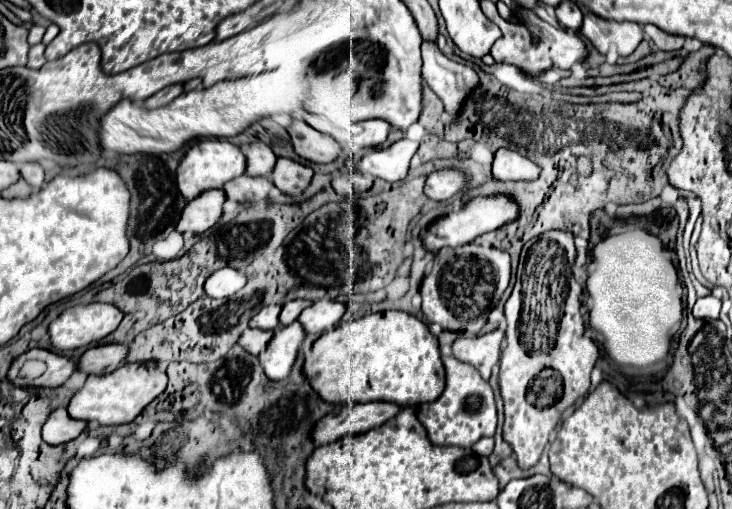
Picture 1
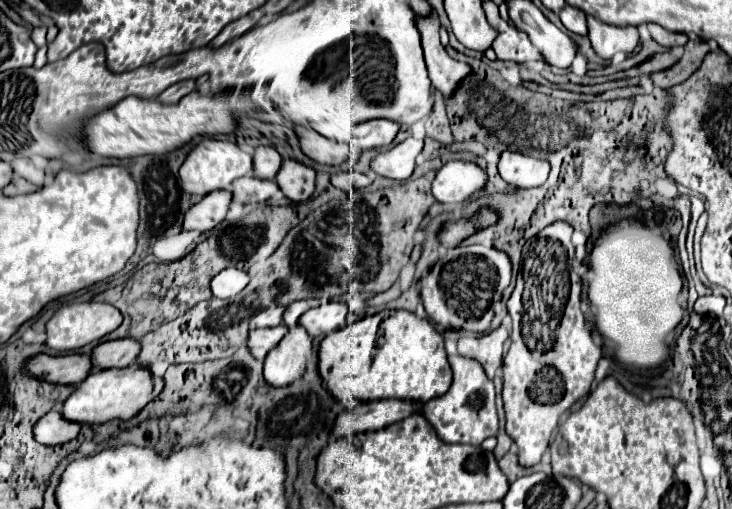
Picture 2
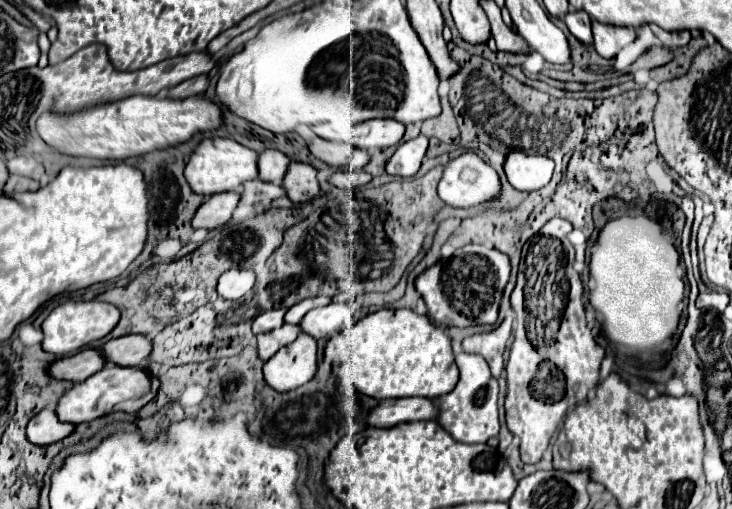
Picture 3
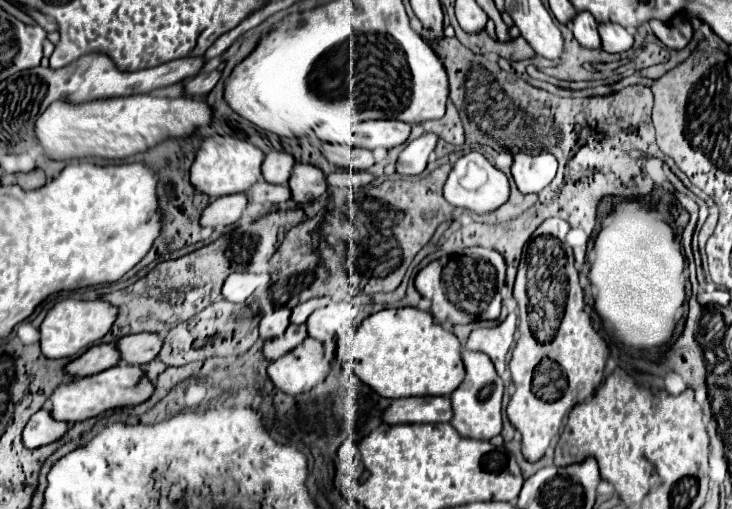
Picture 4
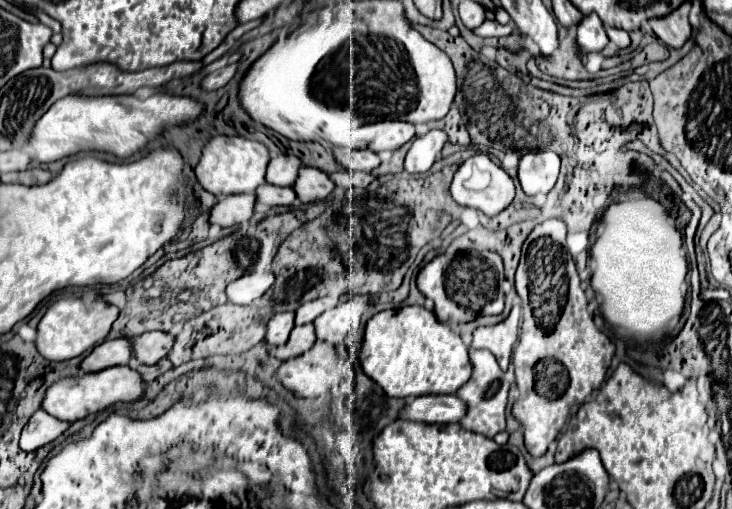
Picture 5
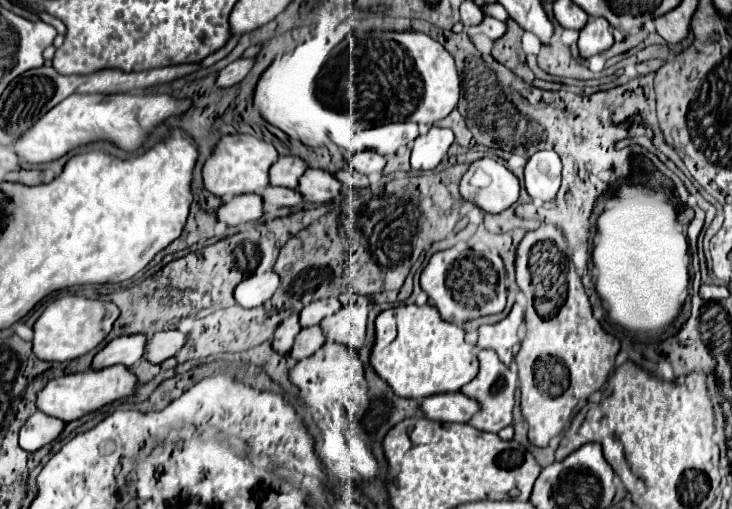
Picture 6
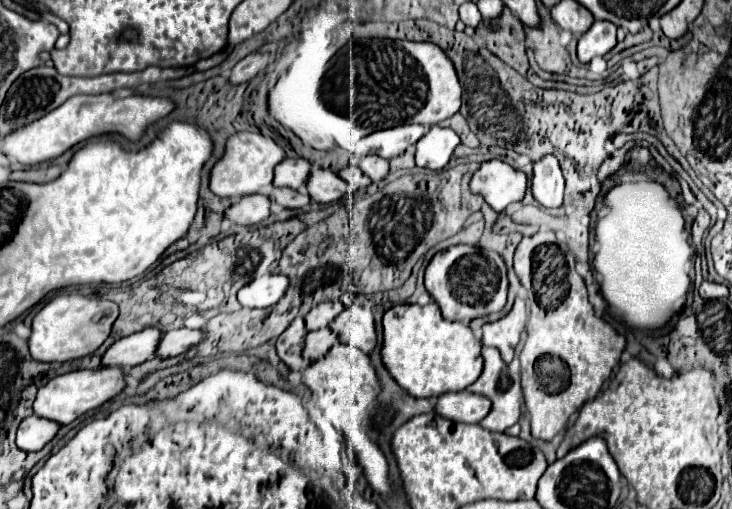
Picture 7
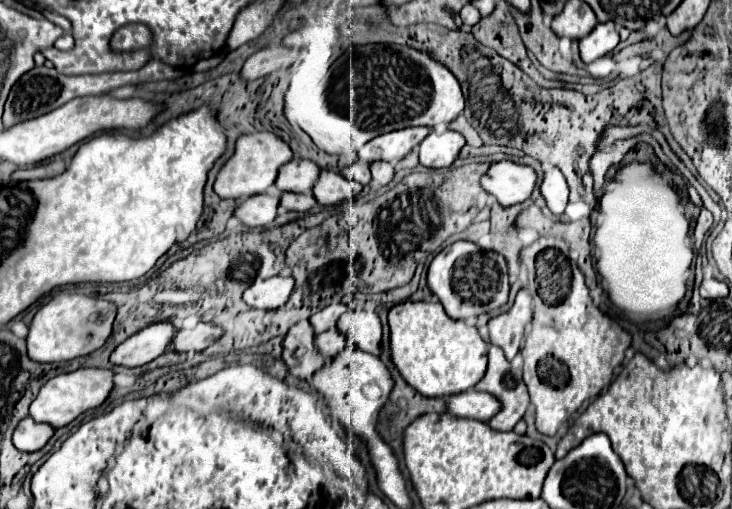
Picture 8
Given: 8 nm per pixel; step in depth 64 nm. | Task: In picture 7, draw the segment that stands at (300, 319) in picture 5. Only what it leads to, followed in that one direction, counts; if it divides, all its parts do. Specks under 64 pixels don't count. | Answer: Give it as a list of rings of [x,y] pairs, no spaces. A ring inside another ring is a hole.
[[[318,304],[316,308],[312,308],[312,310],[304,316],[306,330],[316,330],[316,328],[328,326],[330,320],[332,320],[338,312],[340,312],[340,308],[336,310],[332,304]]]

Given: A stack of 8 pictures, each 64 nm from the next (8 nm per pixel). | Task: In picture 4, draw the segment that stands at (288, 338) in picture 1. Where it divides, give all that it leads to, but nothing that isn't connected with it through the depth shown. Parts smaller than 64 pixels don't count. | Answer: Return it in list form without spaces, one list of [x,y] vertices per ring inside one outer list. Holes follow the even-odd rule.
[[[306,338],[304,348],[294,348],[268,364],[270,380],[286,394],[308,392],[328,374],[330,364],[324,362],[322,344],[314,338]]]

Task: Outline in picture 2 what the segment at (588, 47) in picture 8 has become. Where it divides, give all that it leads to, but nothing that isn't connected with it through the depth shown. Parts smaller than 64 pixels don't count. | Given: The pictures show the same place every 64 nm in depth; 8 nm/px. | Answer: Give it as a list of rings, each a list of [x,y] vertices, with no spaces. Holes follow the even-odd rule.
[[[566,4],[566,6],[560,10],[560,20],[562,20],[562,24],[564,24],[570,32],[574,32],[574,34],[582,34],[582,36],[588,34],[586,14],[584,14],[582,10]]]

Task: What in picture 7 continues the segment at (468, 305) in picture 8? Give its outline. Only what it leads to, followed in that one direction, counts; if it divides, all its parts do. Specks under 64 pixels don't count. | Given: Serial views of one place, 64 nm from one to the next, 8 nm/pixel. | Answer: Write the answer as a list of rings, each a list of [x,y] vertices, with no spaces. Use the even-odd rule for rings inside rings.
[[[450,246],[442,252],[436,252],[424,272],[424,286],[434,302],[438,302],[442,316],[446,320],[468,322],[490,314],[488,306],[482,304],[484,296],[496,292],[498,288],[498,266],[492,264],[476,246]]]

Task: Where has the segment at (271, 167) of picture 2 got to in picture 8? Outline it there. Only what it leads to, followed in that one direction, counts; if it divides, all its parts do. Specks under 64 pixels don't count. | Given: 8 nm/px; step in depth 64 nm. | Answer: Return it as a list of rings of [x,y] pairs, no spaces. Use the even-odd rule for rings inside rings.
[[[292,158],[290,162],[286,162],[280,172],[278,172],[278,178],[274,182],[274,186],[278,190],[284,190],[284,192],[296,192],[296,194],[302,194],[302,192],[312,192],[312,184],[316,182],[316,176],[318,176],[318,166],[310,160],[302,160],[302,158]]]

